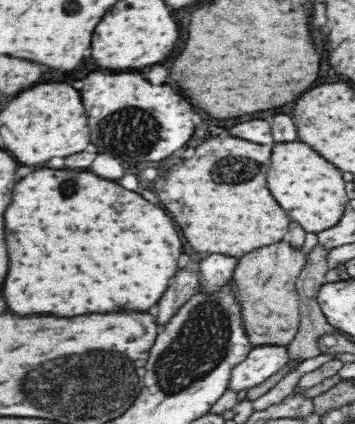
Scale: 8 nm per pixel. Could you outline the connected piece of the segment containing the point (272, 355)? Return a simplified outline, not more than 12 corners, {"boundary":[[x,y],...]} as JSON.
{"boundary":[[253,347],[234,367],[230,389],[259,386],[290,361],[288,347]]}

